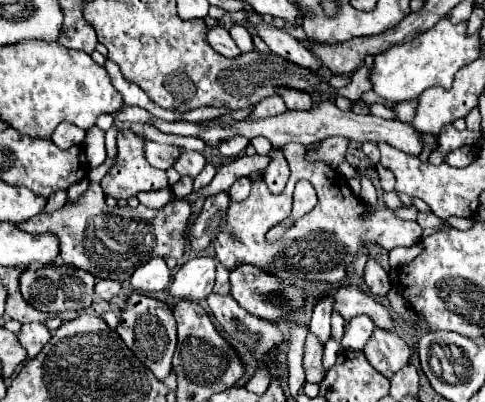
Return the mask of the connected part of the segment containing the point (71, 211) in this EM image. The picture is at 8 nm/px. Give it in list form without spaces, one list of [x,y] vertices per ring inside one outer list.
[[[90,184],[76,202],[68,202],[62,210],[52,214],[36,214],[28,222],[22,222],[20,228],[32,234],[54,230],[60,240],[60,256],[66,264],[82,268],[96,278],[126,282],[136,268],[144,266],[156,256],[180,258],[184,254],[190,214],[192,210],[186,200],[170,200],[158,210],[146,208],[142,204],[138,208],[110,208],[104,200],[102,186]]]

